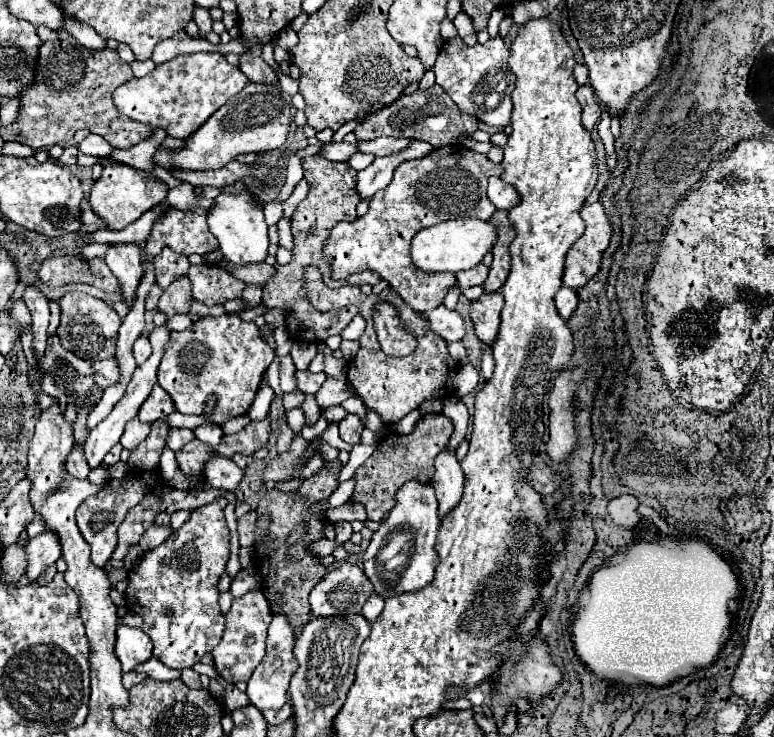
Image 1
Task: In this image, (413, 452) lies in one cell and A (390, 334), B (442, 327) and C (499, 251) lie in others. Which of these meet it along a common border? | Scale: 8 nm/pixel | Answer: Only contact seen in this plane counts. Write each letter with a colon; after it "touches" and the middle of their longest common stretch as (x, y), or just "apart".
A: apart
B: apart
C: apart

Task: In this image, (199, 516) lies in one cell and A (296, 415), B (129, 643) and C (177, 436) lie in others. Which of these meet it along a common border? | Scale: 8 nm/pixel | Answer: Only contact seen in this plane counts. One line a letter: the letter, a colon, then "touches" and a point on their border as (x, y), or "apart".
A: apart
B: touches (150, 638)
C: apart

